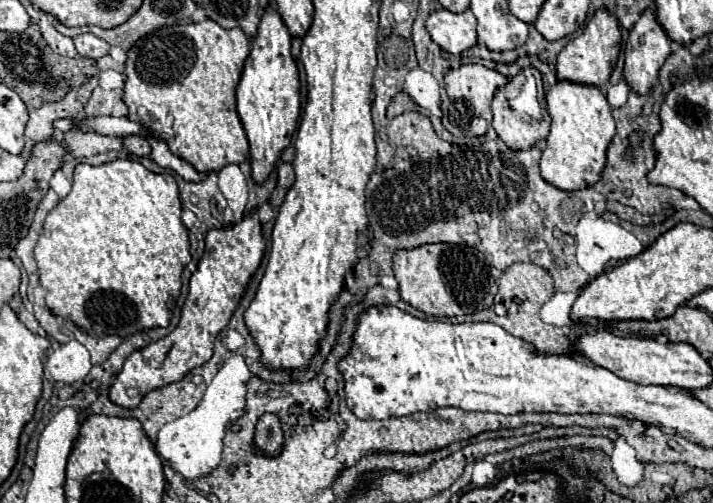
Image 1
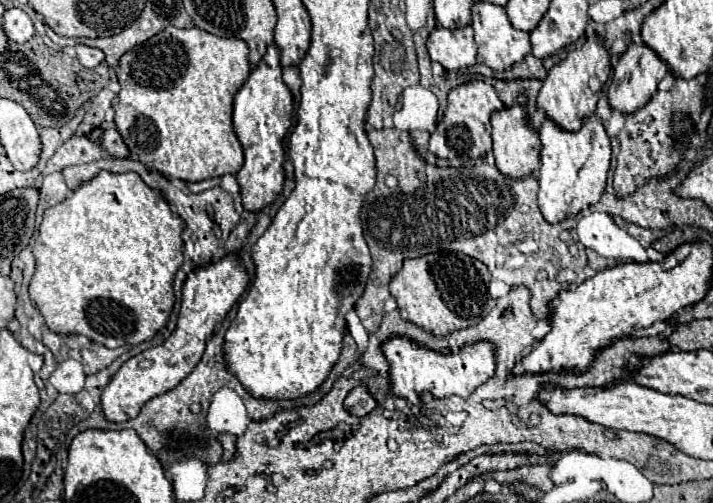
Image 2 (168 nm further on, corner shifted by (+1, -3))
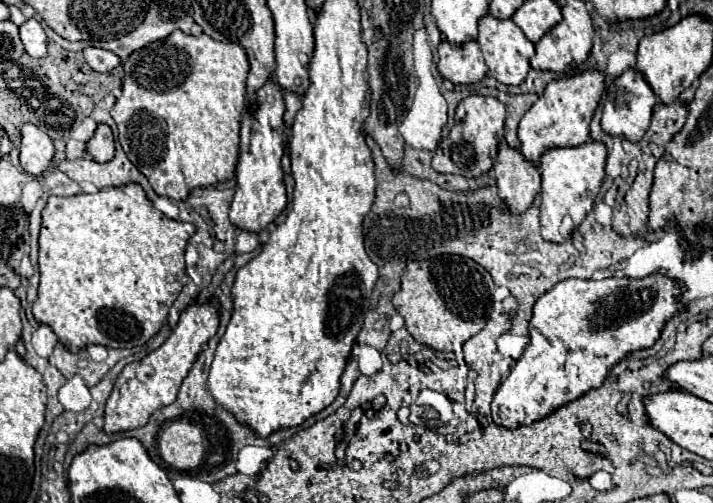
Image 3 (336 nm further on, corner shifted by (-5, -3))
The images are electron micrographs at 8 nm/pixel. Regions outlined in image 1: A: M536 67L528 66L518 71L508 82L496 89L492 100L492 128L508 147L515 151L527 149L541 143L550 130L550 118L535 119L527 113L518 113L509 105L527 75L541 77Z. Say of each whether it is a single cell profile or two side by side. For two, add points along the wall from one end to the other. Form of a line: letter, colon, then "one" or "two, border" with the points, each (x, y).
A: one

